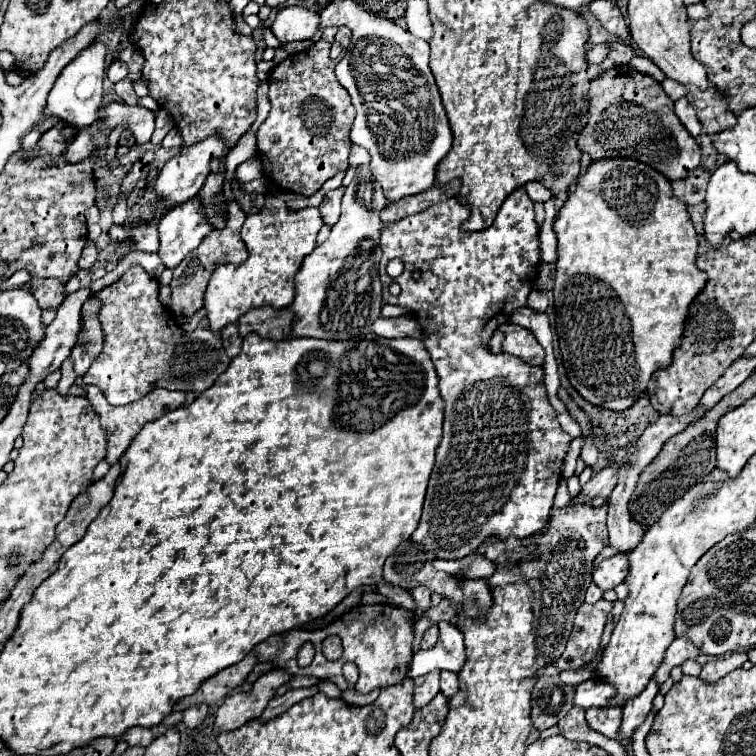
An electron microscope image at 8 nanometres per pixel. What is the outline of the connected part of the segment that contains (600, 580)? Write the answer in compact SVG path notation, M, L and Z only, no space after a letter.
M614 554L612 558L606 558L600 562L600 566L594 570L594 582L602 590L612 590L624 578L628 576L628 556L626 554Z

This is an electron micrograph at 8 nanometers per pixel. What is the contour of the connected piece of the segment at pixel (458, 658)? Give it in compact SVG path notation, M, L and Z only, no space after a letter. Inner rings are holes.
M438 622L436 624L440 630L438 644L434 648L416 652L412 656L410 664L410 678L424 676L432 670L450 670L450 672L460 672L460 668L466 662L466 652L464 652L464 638L456 626L450 622Z

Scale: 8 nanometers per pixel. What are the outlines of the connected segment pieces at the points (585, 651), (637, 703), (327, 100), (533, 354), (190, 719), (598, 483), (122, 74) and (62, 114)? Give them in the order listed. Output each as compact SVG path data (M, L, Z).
M598 600L596 604L580 606L574 620L574 630L570 634L570 642L566 644L564 654L554 664L558 670L582 668L584 664L596 658L610 610L612 610L612 602L608 600Z
M650 680L642 694L634 696L632 700L628 700L628 704L624 704L624 708L622 708L624 716L622 716L622 726L620 726L620 738L622 738L620 742L624 746L628 744L628 738L632 736L634 728L638 728L646 720L648 712L652 710L652 700L658 694L658 688L660 688L658 682Z
M342 26L338 30L336 40L342 44L342 52L336 59L328 56L330 44L326 40L318 40L312 48L298 52L298 54L290 54L284 62L280 62L270 72L268 82L270 82L272 110L270 110L266 122L258 130L258 150L260 150L260 160L264 164L266 178L282 190L290 190L294 194L302 194L302 196L310 198L336 172L348 170L348 152L350 152L350 144L352 144L348 134L350 134L356 110L350 102L348 92L336 80L334 68L346 54L348 45L351 43L350 37L352 37L352 32L346 26Z
M504 322L500 326L500 330L504 332L504 340L502 340L502 352L518 356L520 360L532 364L532 366L542 366L544 364L544 350L538 344L538 340L534 338L534 334L522 326Z
M206 704L192 706L192 708L188 708L188 710L184 712L184 720L182 720L182 722L186 724L186 728L198 728L198 726L204 722L206 714L208 714L208 706L206 706Z
M608 464L606 468L602 468L588 484L584 484L582 494L578 498L572 498L570 504L588 504L596 496L608 498L612 494L612 488L616 486L618 468L620 468L620 464Z
M116 60L110 64L108 68L108 78L110 82L118 82L118 80L124 80L128 76L128 66L122 62L122 60Z
M96 42L96 44L88 46L84 52L80 52L80 56L76 56L76 60L72 60L72 64L68 64L64 68L64 72L60 72L52 92L48 94L48 104L46 104L48 116L66 120L66 122L74 124L76 128L90 126L100 118L102 94L104 94L102 78L104 78L104 70L106 70L106 52L108 52L106 44Z

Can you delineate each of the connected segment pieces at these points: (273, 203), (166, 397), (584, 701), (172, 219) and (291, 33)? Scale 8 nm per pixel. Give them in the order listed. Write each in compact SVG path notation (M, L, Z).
M266 194L264 208L258 214L250 214L242 226L242 240L246 242L250 258L236 268L232 264L218 266L210 278L204 298L210 328L214 332L220 332L226 324L236 322L244 312L256 306L290 306L296 296L294 276L300 270L304 256L314 250L322 224L324 222L318 208L302 208L294 212L282 198Z
M88 386L88 392L86 392L86 398L90 400L92 408L96 410L96 414L100 416L100 424L102 428L106 430L108 434L108 448L106 448L106 460L108 464L116 464L122 456L122 452L128 448L128 444L132 442L132 438L142 430L144 424L148 422L154 422L158 420L160 416L164 416L166 412L170 410L176 410L184 404L186 400L186 394L184 392L170 392L170 390L164 390L164 388L156 388L154 392L150 392L148 396L144 396L142 400L138 402L132 402L132 404L126 404L126 406L110 406L106 400L104 400L104 394L94 388L94 386Z
M592 678L576 686L574 704L586 710L592 706L604 708L608 706L608 700L612 700L612 696L616 696L616 688L612 688L612 684L604 684L604 680L600 678Z
M192 198L178 208L172 208L158 224L160 248L158 256L166 268L176 268L188 252L200 246L212 230L206 222L198 198Z
M286 6L278 10L278 16L270 30L282 44L286 44L286 42L310 40L318 30L318 26L320 26L320 14L306 10L302 6Z

